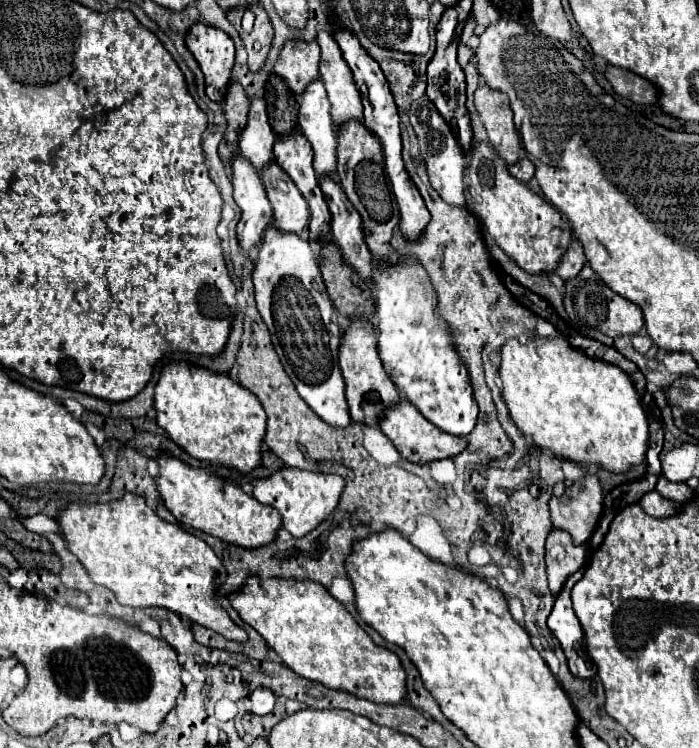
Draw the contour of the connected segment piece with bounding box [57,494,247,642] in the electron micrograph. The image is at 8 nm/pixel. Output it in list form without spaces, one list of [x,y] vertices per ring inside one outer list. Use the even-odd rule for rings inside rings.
[[[125,494],[121,500],[107,504],[71,504],[57,522],[63,528],[69,550],[87,568],[91,580],[109,588],[121,604],[133,608],[167,608],[227,640],[247,642],[247,632],[215,600],[215,578],[223,568],[217,554],[201,538],[185,532],[177,524],[161,520],[143,504],[143,498]]]

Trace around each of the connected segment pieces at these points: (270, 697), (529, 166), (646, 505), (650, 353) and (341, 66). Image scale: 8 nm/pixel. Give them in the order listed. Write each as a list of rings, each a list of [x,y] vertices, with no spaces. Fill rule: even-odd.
[[[267,688],[251,690],[249,700],[251,700],[251,714],[257,714],[257,716],[269,714],[273,710],[273,706],[275,706],[275,694],[271,690],[267,690]]]
[[[521,158],[517,164],[509,166],[509,172],[519,180],[519,182],[529,182],[535,174],[535,166],[529,158]]]
[[[657,490],[647,492],[641,500],[639,506],[649,514],[649,516],[657,516],[657,518],[665,518],[665,516],[673,516],[679,508],[677,502],[671,502],[667,498],[663,498]]]
[[[635,334],[633,336],[633,346],[635,346],[637,352],[647,354],[647,358],[653,358],[657,354],[657,350],[659,350],[649,336],[641,336],[641,334]]]
[[[321,30],[317,34],[317,44],[321,46],[319,76],[325,82],[325,90],[331,102],[331,118],[337,126],[351,118],[363,118],[363,106],[359,90],[353,82],[353,74],[335,42],[333,34]]]

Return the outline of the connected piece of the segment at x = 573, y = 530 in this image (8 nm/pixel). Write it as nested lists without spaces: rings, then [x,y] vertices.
[[[587,474],[585,482],[575,482],[561,498],[553,496],[549,508],[553,526],[567,530],[575,544],[585,544],[603,510],[603,492],[597,476]]]

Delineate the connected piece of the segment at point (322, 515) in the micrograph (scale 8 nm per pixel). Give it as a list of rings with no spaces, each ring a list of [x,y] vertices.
[[[283,468],[281,472],[275,472],[269,478],[255,480],[255,498],[261,504],[273,506],[279,510],[283,516],[283,528],[293,534],[295,538],[303,538],[309,532],[313,532],[329,514],[337,508],[341,492],[345,488],[345,480],[335,474],[317,474],[317,472],[307,472],[299,468]]]

